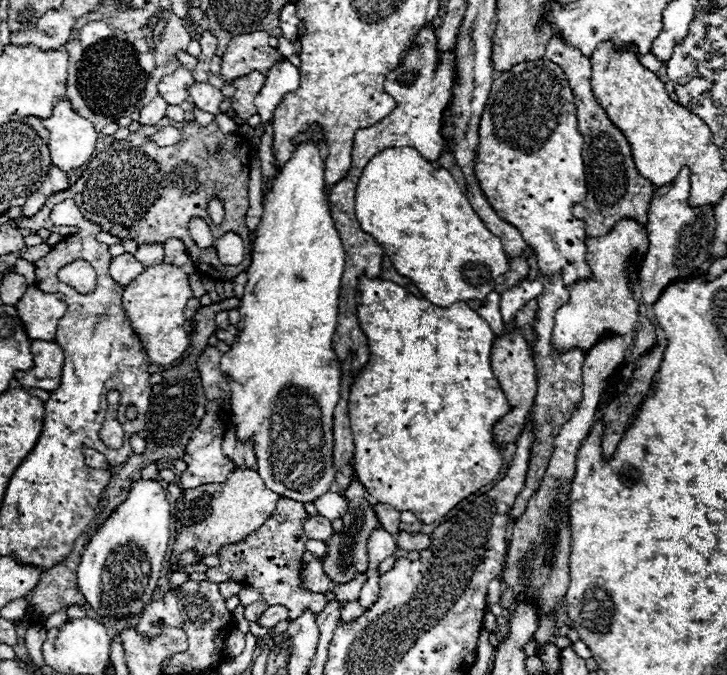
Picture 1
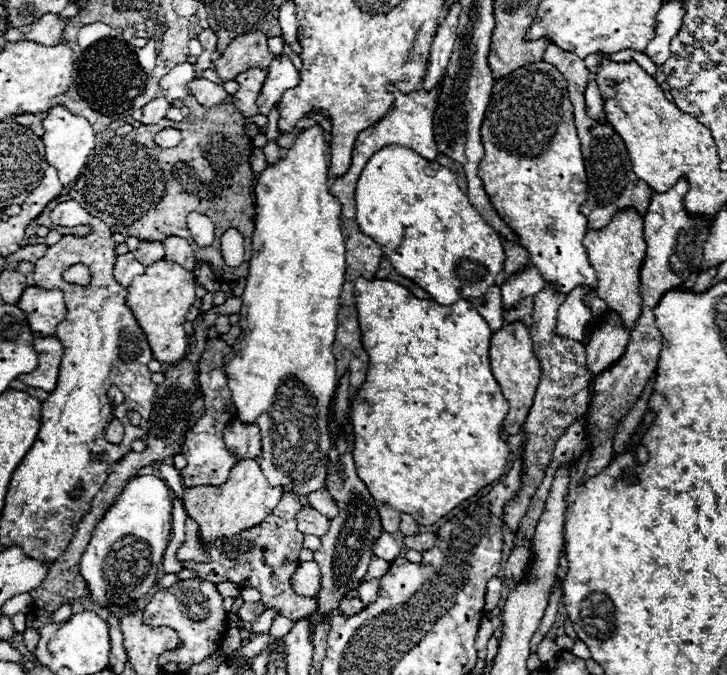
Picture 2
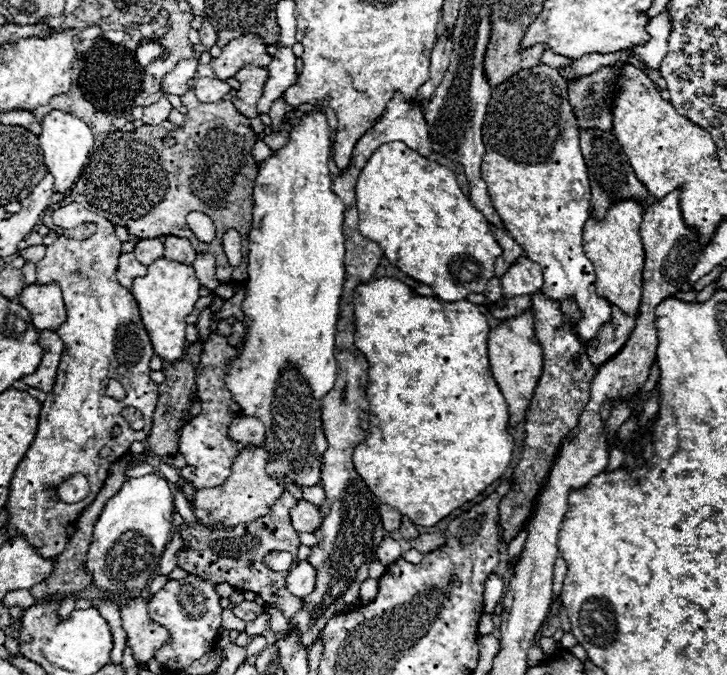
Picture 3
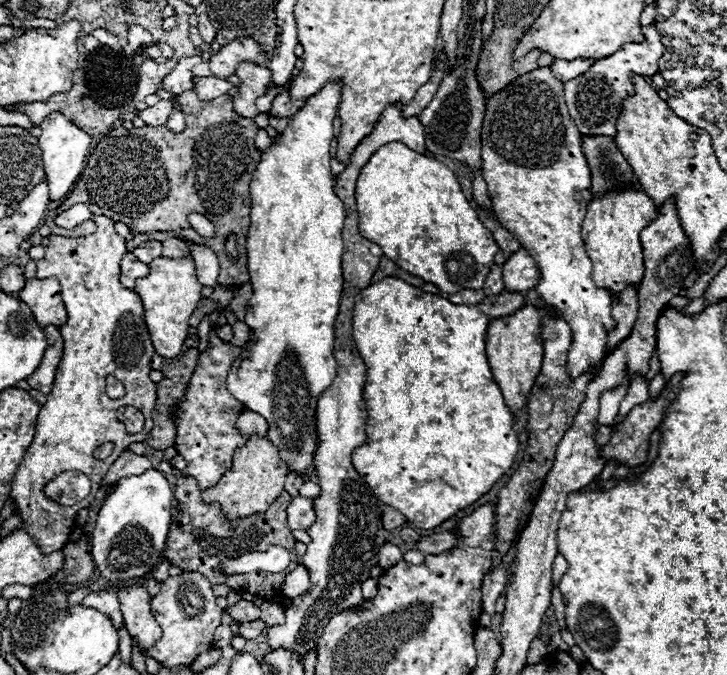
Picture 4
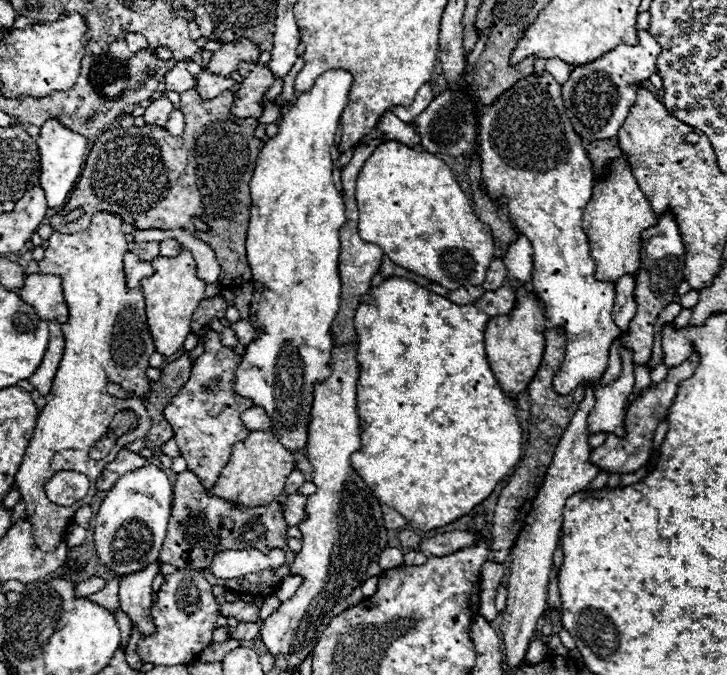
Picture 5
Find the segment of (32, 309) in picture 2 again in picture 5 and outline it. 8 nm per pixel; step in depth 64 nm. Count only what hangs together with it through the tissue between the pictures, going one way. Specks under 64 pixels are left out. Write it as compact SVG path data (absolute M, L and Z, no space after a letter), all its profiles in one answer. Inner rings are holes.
M30 274L24 280L24 286L18 290L18 296L36 308L36 314L46 320L68 320L68 304L64 300L62 278L56 274Z

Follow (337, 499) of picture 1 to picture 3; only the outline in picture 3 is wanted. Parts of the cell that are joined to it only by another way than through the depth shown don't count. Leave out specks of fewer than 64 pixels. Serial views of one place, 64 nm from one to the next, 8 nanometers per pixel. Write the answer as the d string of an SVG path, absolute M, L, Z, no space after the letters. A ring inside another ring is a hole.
M320 484L310 486L310 488L304 488L304 490L302 490L302 496L304 496L304 500L312 502L316 508L320 508L320 504L322 504L322 502L324 502L324 498L326 498L324 488L322 488Z

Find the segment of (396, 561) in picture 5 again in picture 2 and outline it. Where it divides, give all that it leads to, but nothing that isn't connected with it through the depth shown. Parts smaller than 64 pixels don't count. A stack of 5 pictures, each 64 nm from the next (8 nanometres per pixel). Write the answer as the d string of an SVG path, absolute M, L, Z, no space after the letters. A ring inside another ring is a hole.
M382 532L382 536L380 536L380 542L376 542L374 544L374 548L372 548L372 552L374 552L374 556L378 556L378 558L384 558L384 560L394 560L394 558L398 558L400 556L400 544L388 534L388 532Z

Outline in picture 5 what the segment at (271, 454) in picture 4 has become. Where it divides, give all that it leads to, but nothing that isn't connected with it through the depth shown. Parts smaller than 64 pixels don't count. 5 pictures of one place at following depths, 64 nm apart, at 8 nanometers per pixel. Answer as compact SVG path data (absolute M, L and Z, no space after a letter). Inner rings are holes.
M252 430L246 440L234 444L232 454L226 468L226 476L222 474L218 478L218 484L210 488L212 494L232 500L236 504L244 506L260 506L260 504L270 504L276 496L284 492L284 482L294 472L296 468L296 458L294 454L284 448L274 430Z

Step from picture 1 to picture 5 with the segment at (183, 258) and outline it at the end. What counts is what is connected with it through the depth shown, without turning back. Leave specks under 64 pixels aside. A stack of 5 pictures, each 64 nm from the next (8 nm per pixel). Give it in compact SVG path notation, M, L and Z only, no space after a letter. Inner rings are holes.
M164 240L164 242L160 242L160 256L168 256L168 258L172 258L172 256L176 256L178 252L180 252L180 244L176 242L176 240Z

